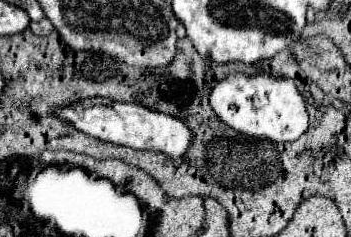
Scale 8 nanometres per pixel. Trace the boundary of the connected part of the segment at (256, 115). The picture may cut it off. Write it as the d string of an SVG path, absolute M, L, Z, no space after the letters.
M259 73L253 77L229 75L211 91L209 103L219 119L231 129L249 137L271 139L275 143L297 141L309 125L303 97L293 79L271 77L269 73Z

